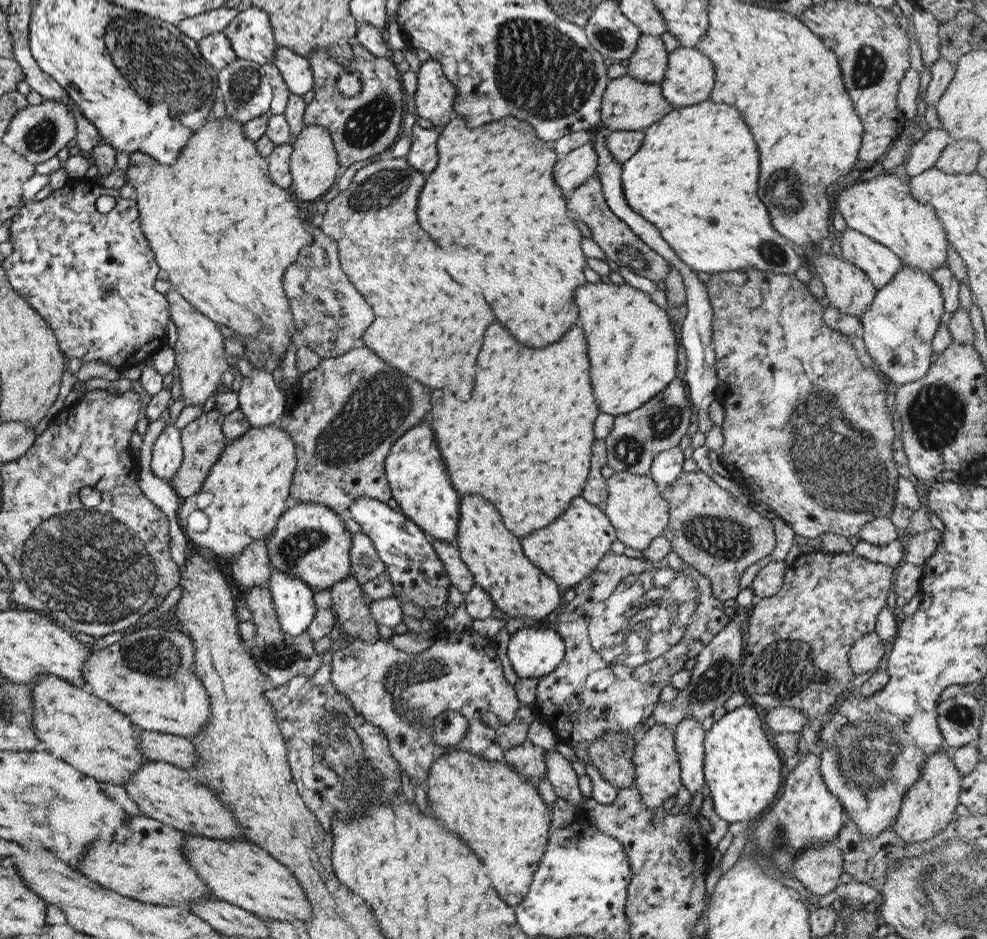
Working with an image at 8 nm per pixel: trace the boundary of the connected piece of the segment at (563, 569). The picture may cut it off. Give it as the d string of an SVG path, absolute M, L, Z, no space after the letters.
M577 496L573 498L568 508L559 516L555 518L547 528L539 528L537 532L531 532L529 536L521 538L520 548L527 561L539 568L541 572L545 573L550 579L553 579L557 586L564 586L569 589L581 582L585 576L589 576L601 558L610 551L611 543L616 540L614 529L610 526L609 520L604 516L600 506L589 504Z

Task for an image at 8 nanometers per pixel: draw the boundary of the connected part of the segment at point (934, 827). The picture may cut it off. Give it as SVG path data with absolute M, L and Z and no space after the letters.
M935 750L923 760L923 766L919 768L920 778L907 788L907 792L901 800L899 812L892 822L891 829L903 840L905 844L923 842L933 838L937 832L941 832L958 814L958 796L960 793L960 778L955 764L945 750Z

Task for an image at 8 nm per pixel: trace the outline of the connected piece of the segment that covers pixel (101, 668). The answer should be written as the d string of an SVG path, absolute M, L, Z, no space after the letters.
M162 622L91 652L81 667L88 691L127 716L137 729L189 738L209 719L209 700L193 672L193 642Z

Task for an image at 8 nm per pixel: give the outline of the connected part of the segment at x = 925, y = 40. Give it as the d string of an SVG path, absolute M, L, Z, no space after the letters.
M914 6L912 11L916 44L920 48L923 65L927 68L940 57L940 23L929 12Z

